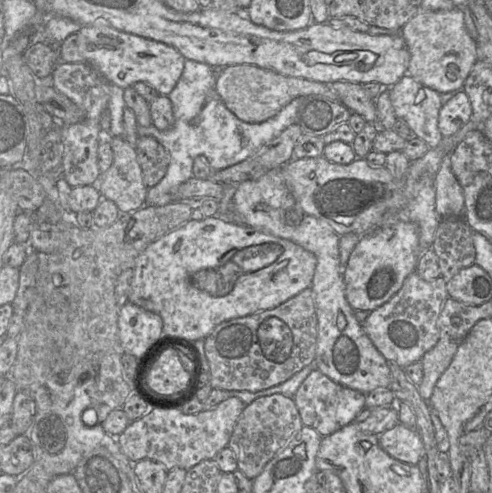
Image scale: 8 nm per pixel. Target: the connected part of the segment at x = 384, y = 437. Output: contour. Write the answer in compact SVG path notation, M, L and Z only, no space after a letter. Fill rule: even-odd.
M397 423L393 428L378 436L381 448L391 457L411 465L417 465L423 442L417 429Z

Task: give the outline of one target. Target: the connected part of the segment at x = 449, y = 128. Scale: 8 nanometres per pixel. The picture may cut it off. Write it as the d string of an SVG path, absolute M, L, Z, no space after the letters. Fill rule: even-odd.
M459 90L439 112L438 128L443 136L450 136L464 126L472 115L468 95Z

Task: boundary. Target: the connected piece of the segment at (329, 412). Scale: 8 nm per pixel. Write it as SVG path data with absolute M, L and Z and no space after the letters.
M316 368L299 386L293 400L302 424L313 428L322 437L325 437L354 421L356 416L366 407L366 395L361 391L333 381Z

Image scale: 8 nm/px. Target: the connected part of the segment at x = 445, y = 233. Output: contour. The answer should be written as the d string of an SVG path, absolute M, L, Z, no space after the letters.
M464 217L440 219L431 249L438 257L441 276L445 280L475 262L473 232Z

